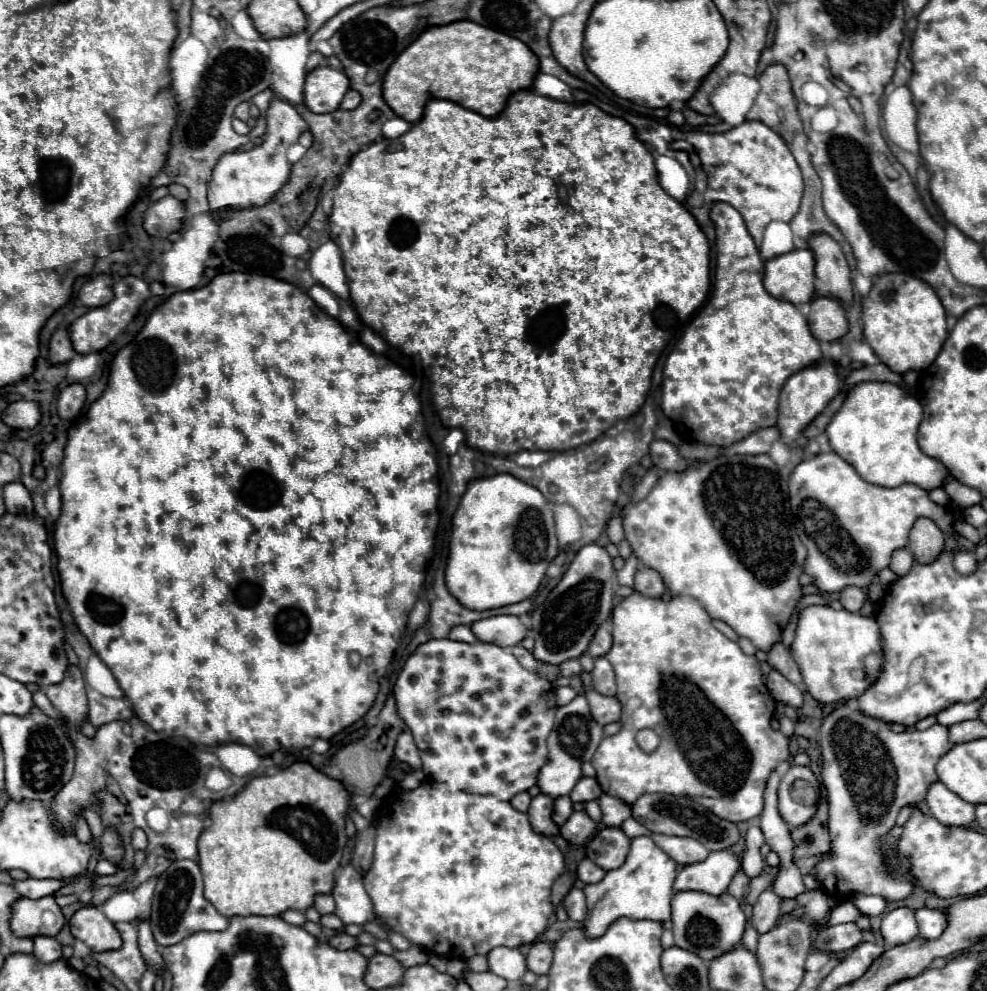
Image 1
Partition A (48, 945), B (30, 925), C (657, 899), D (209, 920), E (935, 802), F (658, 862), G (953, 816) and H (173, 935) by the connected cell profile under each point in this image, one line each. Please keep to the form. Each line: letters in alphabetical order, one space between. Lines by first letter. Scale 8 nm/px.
A
B
C F
D H
E G

